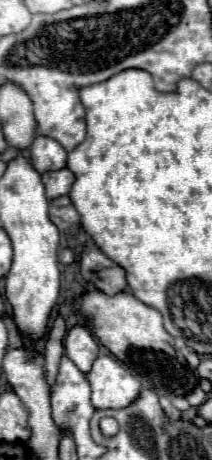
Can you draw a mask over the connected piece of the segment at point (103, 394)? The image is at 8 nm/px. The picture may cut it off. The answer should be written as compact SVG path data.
M100 355L86 373L96 409L122 409L140 395L138 379L112 355Z

